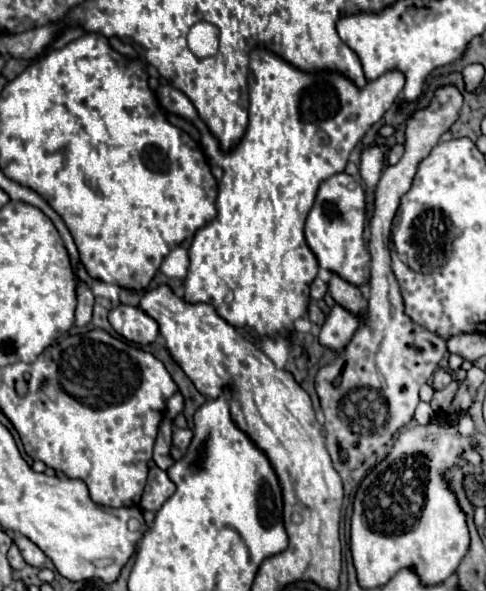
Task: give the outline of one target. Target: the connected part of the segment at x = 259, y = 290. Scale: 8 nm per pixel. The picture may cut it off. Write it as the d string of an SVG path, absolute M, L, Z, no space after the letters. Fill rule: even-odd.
M254 48L252 54L250 54L250 74L248 74L248 84L250 84L250 122L248 122L248 130L244 134L244 138L240 140L240 144L224 154L220 148L218 148L218 142L216 138L208 132L206 124L200 120L200 116L196 114L194 106L190 104L190 100L184 96L184 94L178 94L174 96L172 88L166 86L166 88L158 88L158 98L160 98L160 104L168 110L168 112L176 112L178 116L182 118L188 118L190 122L196 124L196 128L202 132L202 148L204 148L204 154L208 160L216 162L218 166L224 168L224 176L220 180L220 190L218 190L218 200L216 200L216 208L218 208L218 216L204 228L200 228L192 240L192 246L190 246L190 268L188 268L188 274L184 278L184 302L188 304L196 304L196 302L206 302L210 306L214 306L214 310L226 320L230 322L232 326L236 328L250 328L250 334L254 338L290 338L290 334L294 332L294 320L298 318L304 318L306 312L308 312L308 306L310 306L310 284L314 282L316 274L318 274L318 262L316 262L316 256L312 254L312 250L308 248L306 240L304 240L304 222L306 222L306 216L314 204L314 196L318 192L318 186L322 180L338 174L338 172L344 172L344 166L348 162L348 156L350 152L354 150L354 146L364 138L364 134L370 130L372 124L376 124L386 110L392 108L392 104L396 102L396 98L400 96L404 84L406 84L406 78L402 76L402 72L398 70L390 70L386 72L380 80L372 80L366 84L364 90L358 90L348 78L336 74L336 72L316 72L316 74L308 74L308 72L302 72L298 68L294 68L292 64L288 64L286 60L282 60L280 56L276 54L270 54L270 50L266 48Z

